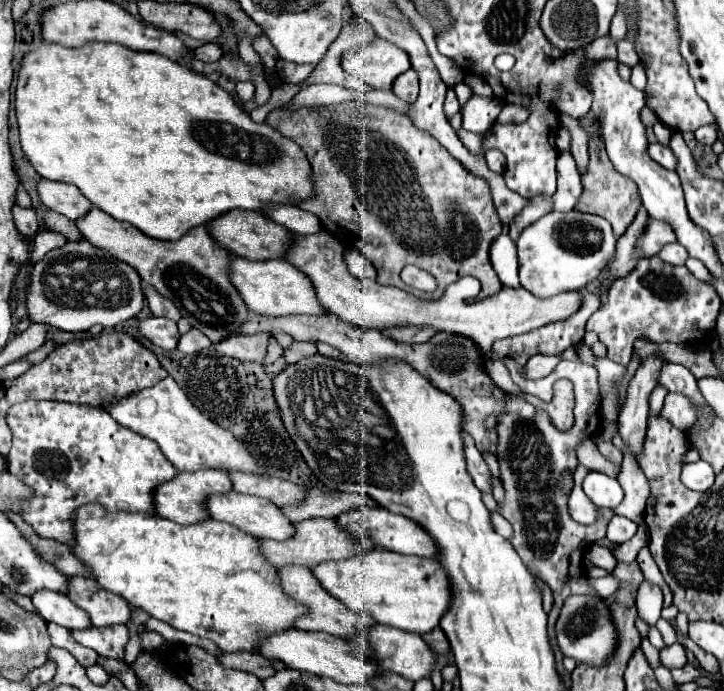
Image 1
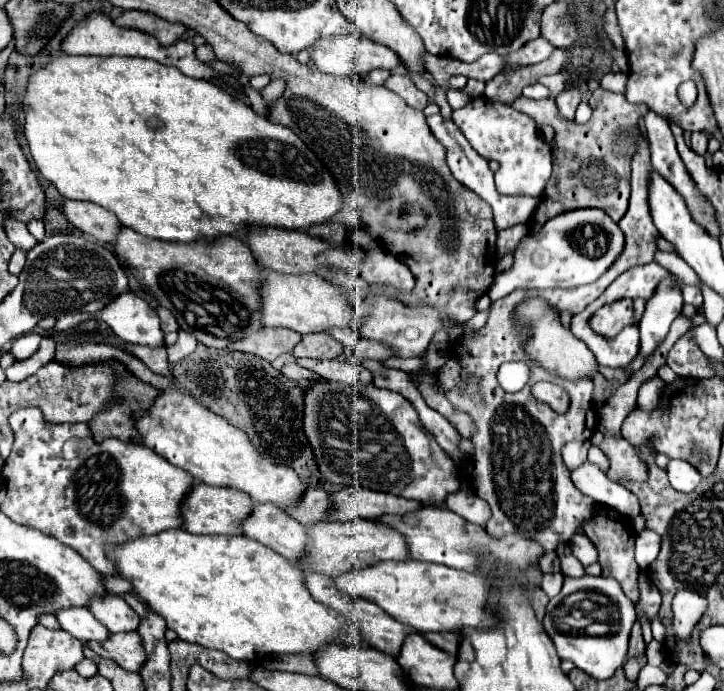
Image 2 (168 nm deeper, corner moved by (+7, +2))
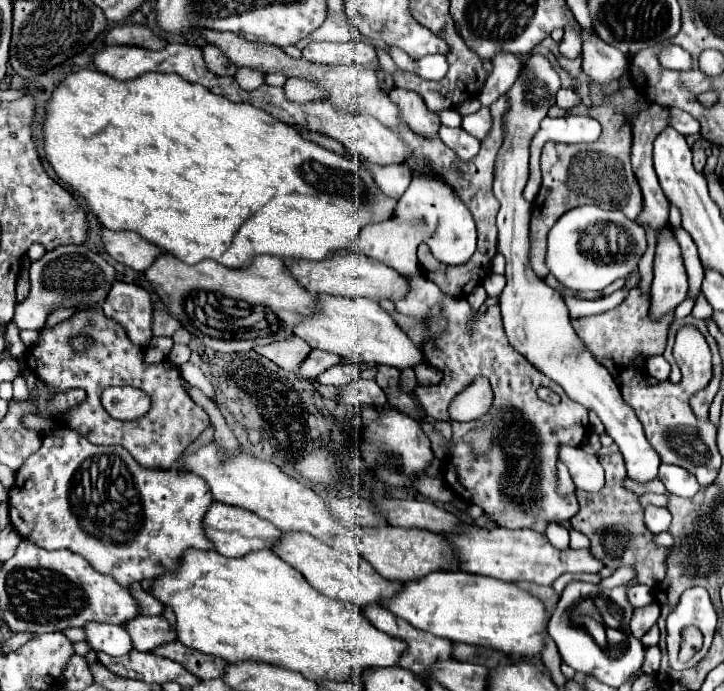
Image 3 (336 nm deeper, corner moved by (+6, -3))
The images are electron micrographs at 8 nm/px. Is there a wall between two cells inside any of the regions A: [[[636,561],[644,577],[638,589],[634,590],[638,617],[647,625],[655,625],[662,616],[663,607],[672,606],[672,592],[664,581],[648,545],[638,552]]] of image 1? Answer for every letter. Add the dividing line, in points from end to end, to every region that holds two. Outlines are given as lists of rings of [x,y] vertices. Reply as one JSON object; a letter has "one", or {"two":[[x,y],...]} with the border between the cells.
{"A":{"two":[[644,579],[651,581],[660,589],[664,606]]}}

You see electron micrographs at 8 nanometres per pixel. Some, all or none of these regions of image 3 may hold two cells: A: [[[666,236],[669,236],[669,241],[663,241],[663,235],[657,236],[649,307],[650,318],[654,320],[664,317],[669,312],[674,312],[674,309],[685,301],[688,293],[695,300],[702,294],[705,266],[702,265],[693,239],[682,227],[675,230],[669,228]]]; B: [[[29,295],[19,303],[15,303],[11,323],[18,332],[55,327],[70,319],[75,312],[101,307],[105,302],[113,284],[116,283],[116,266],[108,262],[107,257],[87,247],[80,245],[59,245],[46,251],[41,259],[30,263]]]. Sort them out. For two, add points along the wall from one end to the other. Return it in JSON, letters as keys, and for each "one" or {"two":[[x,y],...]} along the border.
{"A":{"two":[[673,230],[673,237],[679,247],[686,272],[688,292]]},"B":{"two":[[75,311],[70,308],[58,308],[46,319],[44,327]]}}

